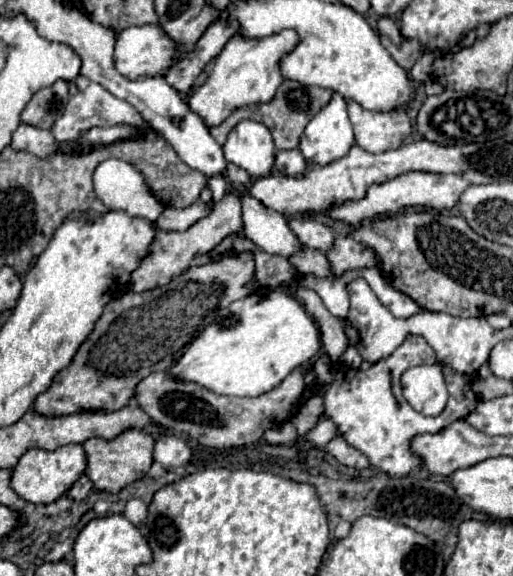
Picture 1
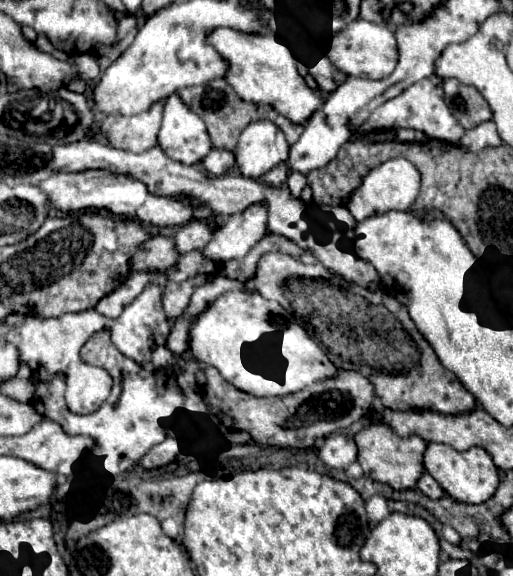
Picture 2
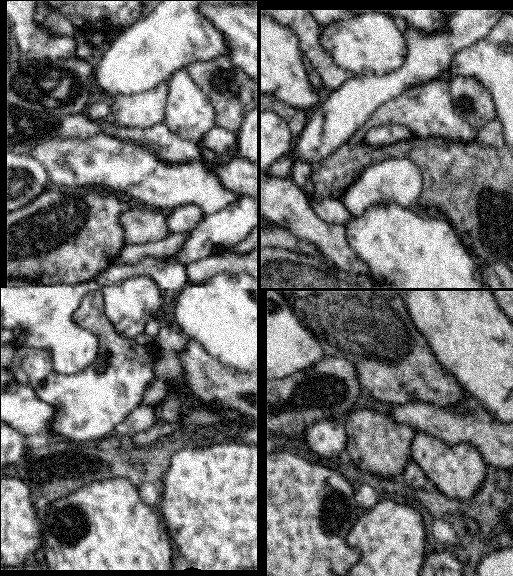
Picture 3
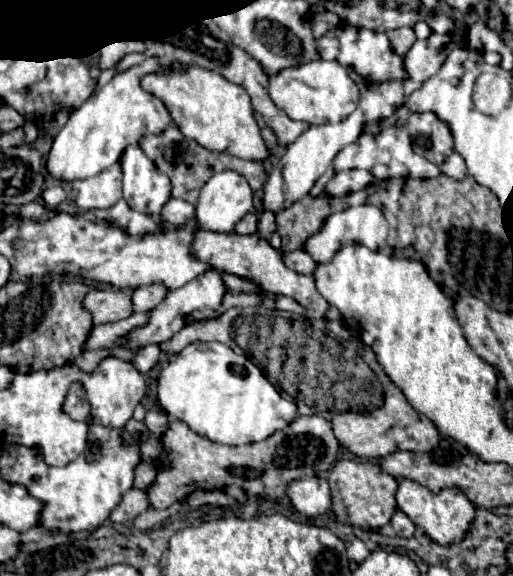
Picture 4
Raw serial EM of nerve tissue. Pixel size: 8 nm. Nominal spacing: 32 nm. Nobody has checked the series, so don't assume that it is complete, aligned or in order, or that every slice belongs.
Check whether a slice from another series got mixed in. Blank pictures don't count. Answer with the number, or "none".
none

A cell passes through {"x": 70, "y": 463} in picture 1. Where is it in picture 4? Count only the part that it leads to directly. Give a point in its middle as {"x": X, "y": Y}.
{"x": 445, "y": 516}

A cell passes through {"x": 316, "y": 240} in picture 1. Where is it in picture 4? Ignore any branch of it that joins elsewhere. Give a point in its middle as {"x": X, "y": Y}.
{"x": 145, "y": 298}

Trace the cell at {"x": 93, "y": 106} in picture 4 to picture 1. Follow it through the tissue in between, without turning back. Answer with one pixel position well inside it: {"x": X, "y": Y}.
{"x": 338, "y": 50}

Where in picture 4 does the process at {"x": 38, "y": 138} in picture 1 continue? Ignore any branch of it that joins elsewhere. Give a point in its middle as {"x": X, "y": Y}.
{"x": 455, "y": 167}

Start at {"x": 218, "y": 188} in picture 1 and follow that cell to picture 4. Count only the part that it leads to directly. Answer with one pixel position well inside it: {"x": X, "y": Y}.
{"x": 267, "y": 223}

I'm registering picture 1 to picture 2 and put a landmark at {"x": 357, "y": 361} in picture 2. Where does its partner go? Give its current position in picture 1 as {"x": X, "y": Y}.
{"x": 155, "y": 361}

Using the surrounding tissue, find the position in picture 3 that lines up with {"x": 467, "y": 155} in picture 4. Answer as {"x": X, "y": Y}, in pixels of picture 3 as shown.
{"x": 507, "y": 120}

